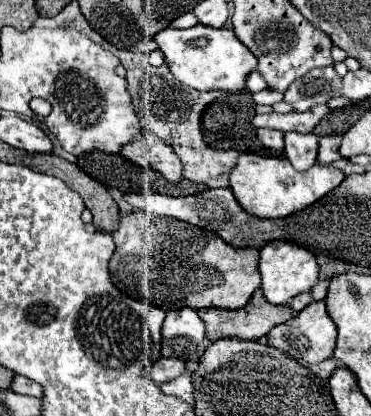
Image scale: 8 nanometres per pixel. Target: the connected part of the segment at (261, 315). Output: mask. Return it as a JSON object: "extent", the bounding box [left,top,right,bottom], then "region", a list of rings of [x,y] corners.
{"extent":[198,289,296,341],"region":[[[256,289],[252,299],[236,311],[226,311],[226,309],[198,309],[200,319],[206,325],[206,337],[210,341],[218,341],[218,339],[226,339],[226,337],[238,337],[238,339],[260,339],[264,337],[272,327],[286,323],[288,319],[292,319],[296,315],[296,311],[288,305],[272,305],[266,301],[262,289]]]}

